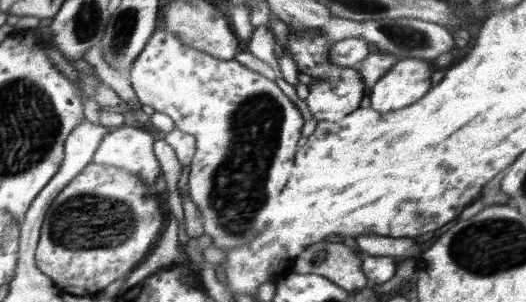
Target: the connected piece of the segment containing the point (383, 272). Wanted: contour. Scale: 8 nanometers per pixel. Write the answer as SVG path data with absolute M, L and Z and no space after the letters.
M344 239L344 245L362 259L362 273L370 283L386 283L394 277L397 267L392 256L371 256L356 245L356 239Z

